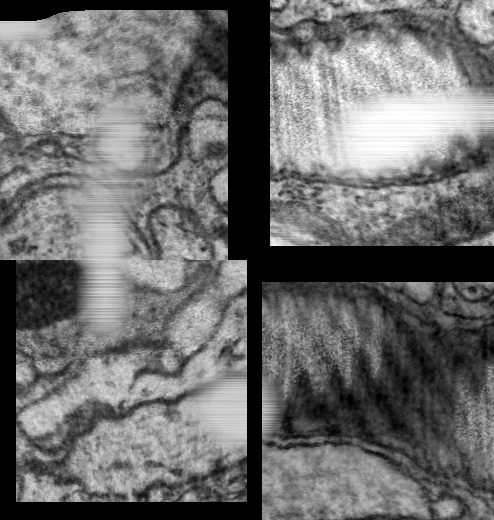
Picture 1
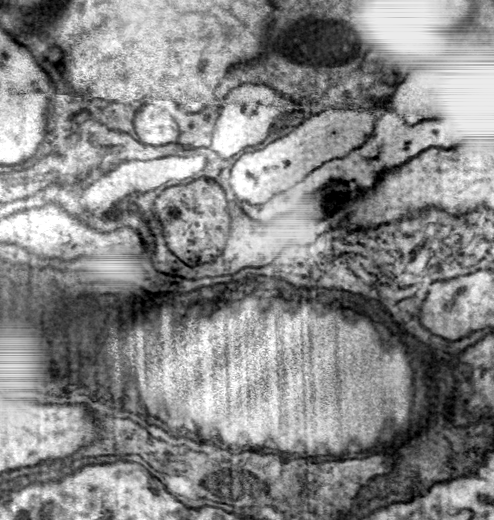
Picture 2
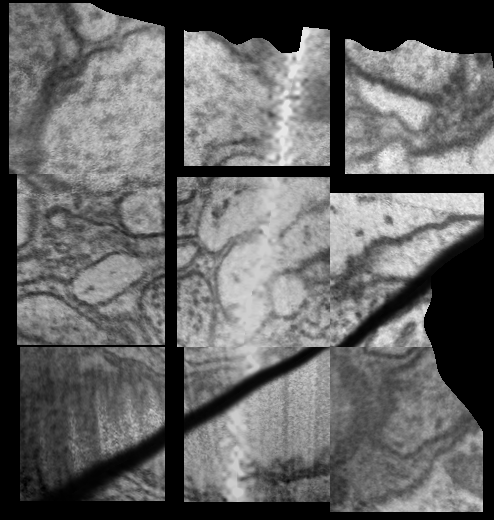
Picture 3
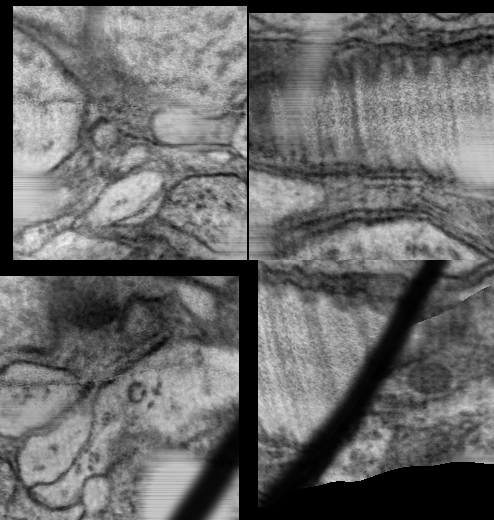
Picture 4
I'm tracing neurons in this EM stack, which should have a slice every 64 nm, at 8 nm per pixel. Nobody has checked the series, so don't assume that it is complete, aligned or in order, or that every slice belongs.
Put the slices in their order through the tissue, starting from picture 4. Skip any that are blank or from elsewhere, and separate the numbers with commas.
4, 3, 2, 1

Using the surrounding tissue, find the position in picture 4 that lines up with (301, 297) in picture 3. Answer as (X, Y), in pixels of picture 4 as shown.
(108, 497)

